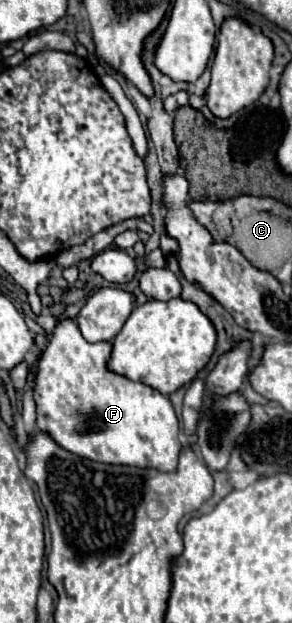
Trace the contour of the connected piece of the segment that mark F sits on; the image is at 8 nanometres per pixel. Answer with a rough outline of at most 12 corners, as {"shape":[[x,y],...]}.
{"shape":[[59,320],[33,380],[37,428],[103,464],[175,470],[169,396],[107,368]]}

